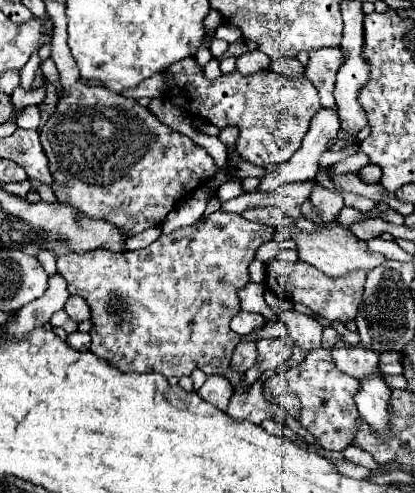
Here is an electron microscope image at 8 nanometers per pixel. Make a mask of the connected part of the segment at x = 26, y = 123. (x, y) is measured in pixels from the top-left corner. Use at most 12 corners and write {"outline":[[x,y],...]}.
{"outline":[[39,105],[25,107],[17,127],[37,129],[41,123]]}

